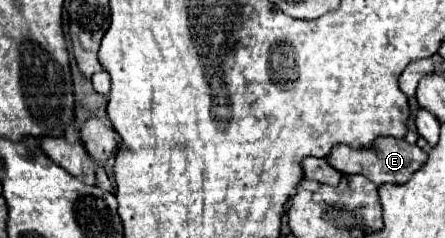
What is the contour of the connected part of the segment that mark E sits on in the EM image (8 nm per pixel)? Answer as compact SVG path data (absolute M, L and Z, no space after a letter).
M379 138L377 144L373 146L373 150L353 150L349 146L335 146L333 152L327 156L329 164L333 168L337 168L343 174L361 174L365 178L369 178L371 182L375 182L377 186L383 184L405 184L423 164L425 164L427 154L417 148L407 144L405 140L393 140L393 138Z

